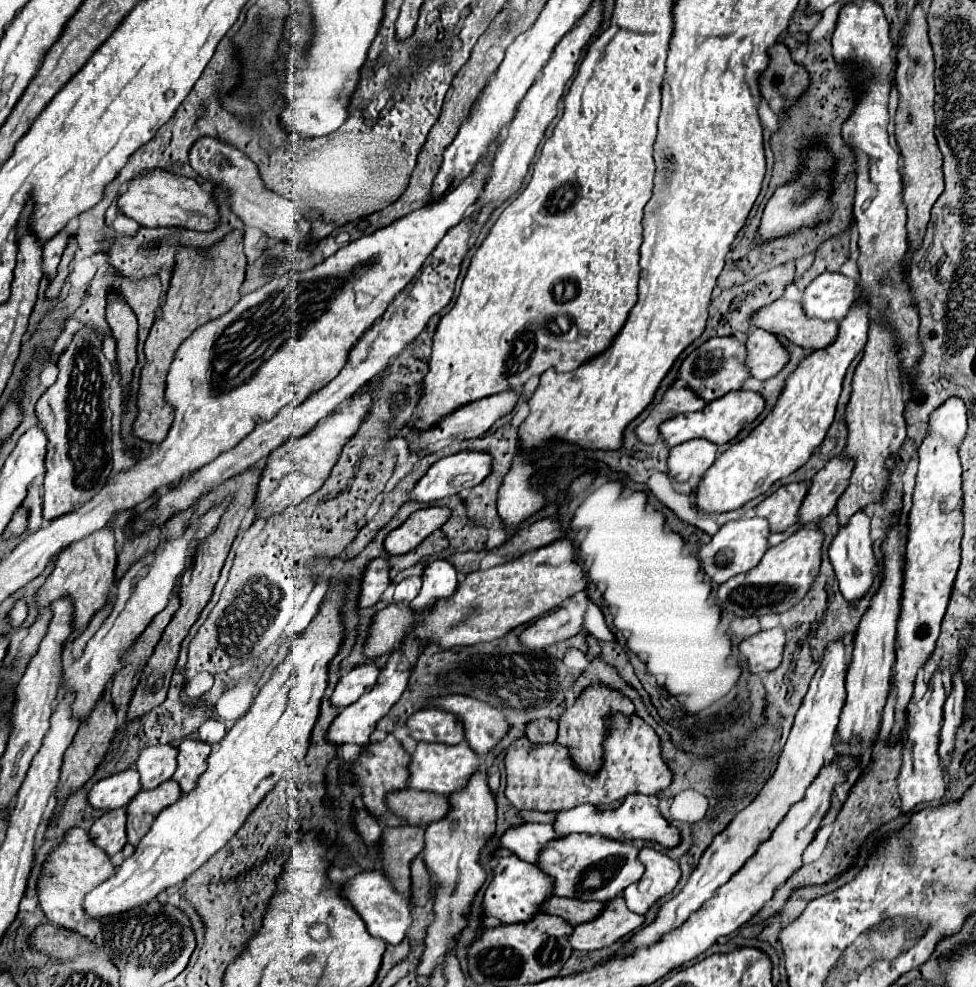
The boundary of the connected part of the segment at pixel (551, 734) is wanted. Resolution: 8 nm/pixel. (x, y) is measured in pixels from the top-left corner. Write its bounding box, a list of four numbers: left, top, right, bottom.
[525,719,557,743]

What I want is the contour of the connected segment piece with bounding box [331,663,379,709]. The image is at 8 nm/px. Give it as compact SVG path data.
M365 663L365 665L351 669L347 675L339 679L331 695L331 703L339 709L355 703L363 693L373 689L377 677L379 677L379 667L375 663Z

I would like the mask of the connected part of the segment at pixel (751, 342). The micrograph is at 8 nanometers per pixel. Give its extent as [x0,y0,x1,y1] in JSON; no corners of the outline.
[745,329,789,381]

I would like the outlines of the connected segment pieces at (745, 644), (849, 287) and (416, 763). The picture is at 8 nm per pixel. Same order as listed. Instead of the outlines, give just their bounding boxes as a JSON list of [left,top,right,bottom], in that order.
[[739,627,785,673],[801,271,855,321],[409,741,479,795]]

